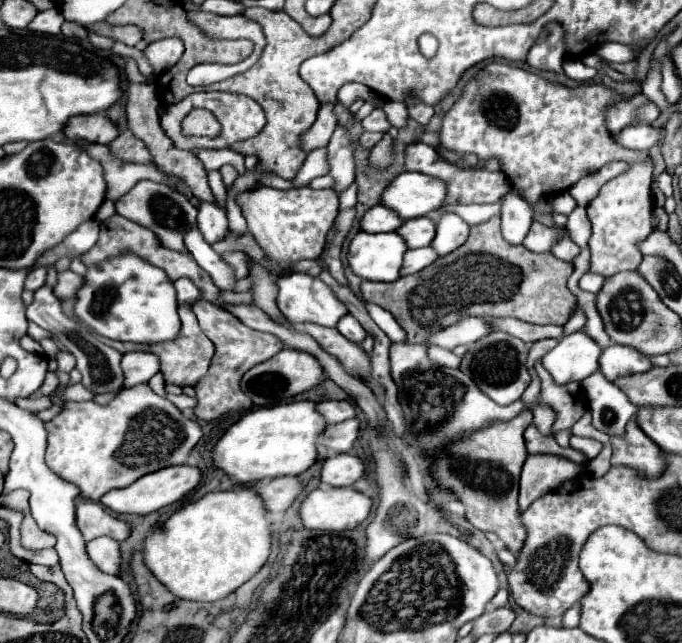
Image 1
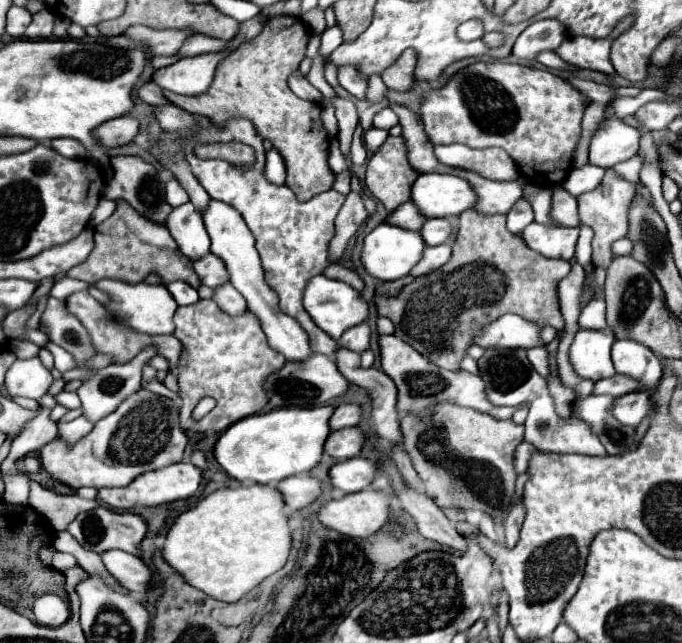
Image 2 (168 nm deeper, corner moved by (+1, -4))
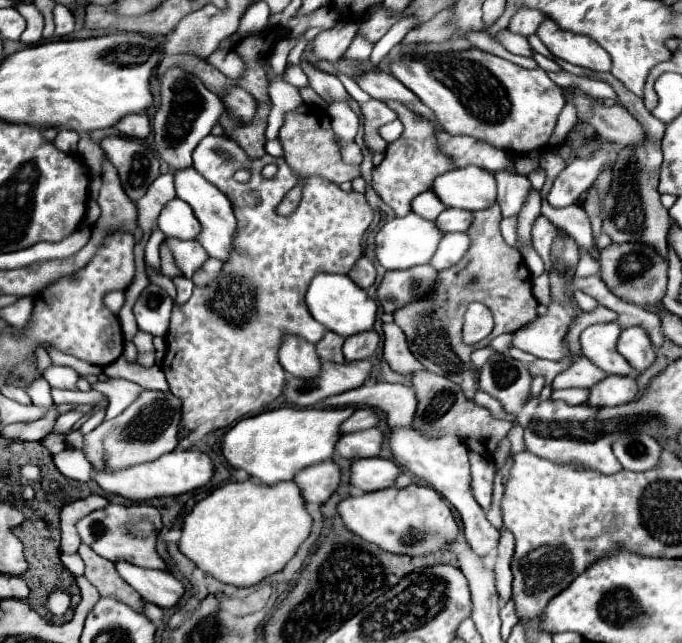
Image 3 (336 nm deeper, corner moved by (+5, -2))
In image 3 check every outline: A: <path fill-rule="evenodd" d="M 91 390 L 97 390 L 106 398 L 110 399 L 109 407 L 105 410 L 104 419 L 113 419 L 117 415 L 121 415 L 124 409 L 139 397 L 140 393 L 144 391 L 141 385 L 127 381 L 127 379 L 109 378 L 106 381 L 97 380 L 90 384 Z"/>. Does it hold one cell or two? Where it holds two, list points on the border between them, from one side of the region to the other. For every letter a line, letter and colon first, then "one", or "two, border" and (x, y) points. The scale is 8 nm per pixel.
A: one

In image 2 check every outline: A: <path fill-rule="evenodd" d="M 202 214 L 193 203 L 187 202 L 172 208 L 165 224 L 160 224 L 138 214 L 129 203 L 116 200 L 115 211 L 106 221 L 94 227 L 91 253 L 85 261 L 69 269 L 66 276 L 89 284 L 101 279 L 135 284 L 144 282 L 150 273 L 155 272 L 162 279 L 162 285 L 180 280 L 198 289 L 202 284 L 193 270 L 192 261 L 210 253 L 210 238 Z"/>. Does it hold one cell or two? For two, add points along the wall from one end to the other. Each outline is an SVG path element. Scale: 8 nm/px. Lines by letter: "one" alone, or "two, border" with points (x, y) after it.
A: two, border (164, 224), (177, 248), (191, 262)

